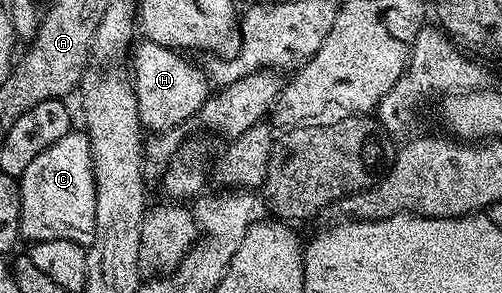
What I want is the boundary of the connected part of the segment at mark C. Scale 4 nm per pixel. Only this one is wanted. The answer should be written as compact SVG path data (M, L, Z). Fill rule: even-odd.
M70 130L55 146L47 146L19 177L21 185L21 236L29 242L39 240L70 240L82 246L92 244L97 233L97 183L93 177L93 155L89 137L84 131Z

